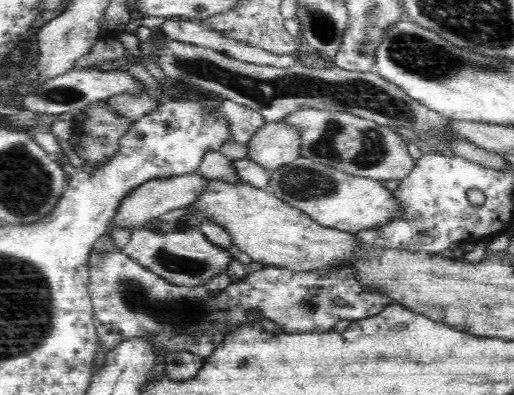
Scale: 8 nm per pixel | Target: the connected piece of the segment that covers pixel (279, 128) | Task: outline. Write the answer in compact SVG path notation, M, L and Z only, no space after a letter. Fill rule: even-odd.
M282 120L265 123L246 147L246 157L271 172L301 156L298 130Z

